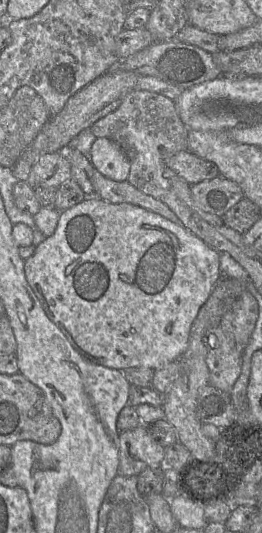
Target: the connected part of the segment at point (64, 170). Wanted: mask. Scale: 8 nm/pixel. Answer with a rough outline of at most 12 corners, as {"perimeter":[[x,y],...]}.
{"perimeter":[[64,152],[42,154],[26,182],[58,188],[71,176]]}

